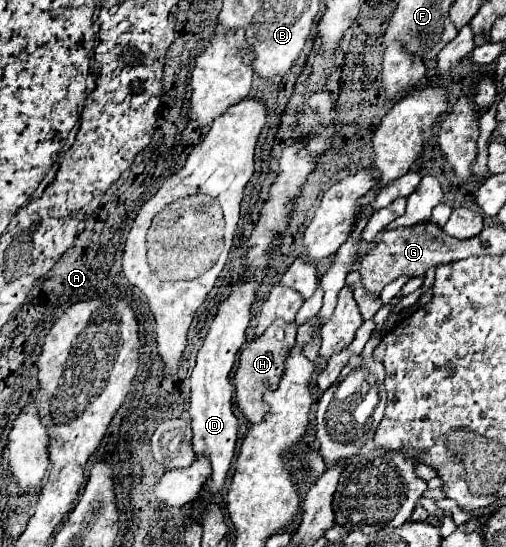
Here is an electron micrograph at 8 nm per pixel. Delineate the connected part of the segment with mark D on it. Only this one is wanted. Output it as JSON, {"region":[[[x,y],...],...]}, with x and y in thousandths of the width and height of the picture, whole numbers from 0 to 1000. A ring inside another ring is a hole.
{"region":[[[510,492],[502,517],[474,514],[458,525],[458,539],[435,558],[435,565],[431,565],[431,572],[419,587],[419,598],[415,598],[403,627],[399,627],[399,638],[391,642],[387,671],[383,671],[379,689],[375,689],[379,715],[375,715],[375,748],[372,748],[372,755],[379,762],[383,828],[411,835],[415,846],[419,846],[419,872],[395,901],[399,912],[411,912],[419,901],[439,894],[451,854],[455,854],[455,843],[466,828],[470,766],[458,751],[462,704],[455,697],[455,682],[458,682],[458,671],[466,664],[466,645],[482,631],[482,605],[494,590],[494,561],[506,547],[506,528],[518,517],[518,506],[522,506],[522,495]]]}

